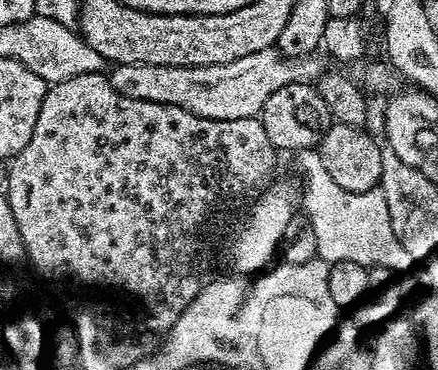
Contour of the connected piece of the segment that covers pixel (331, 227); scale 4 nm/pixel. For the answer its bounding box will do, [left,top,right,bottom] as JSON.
[295,148,414,273]

